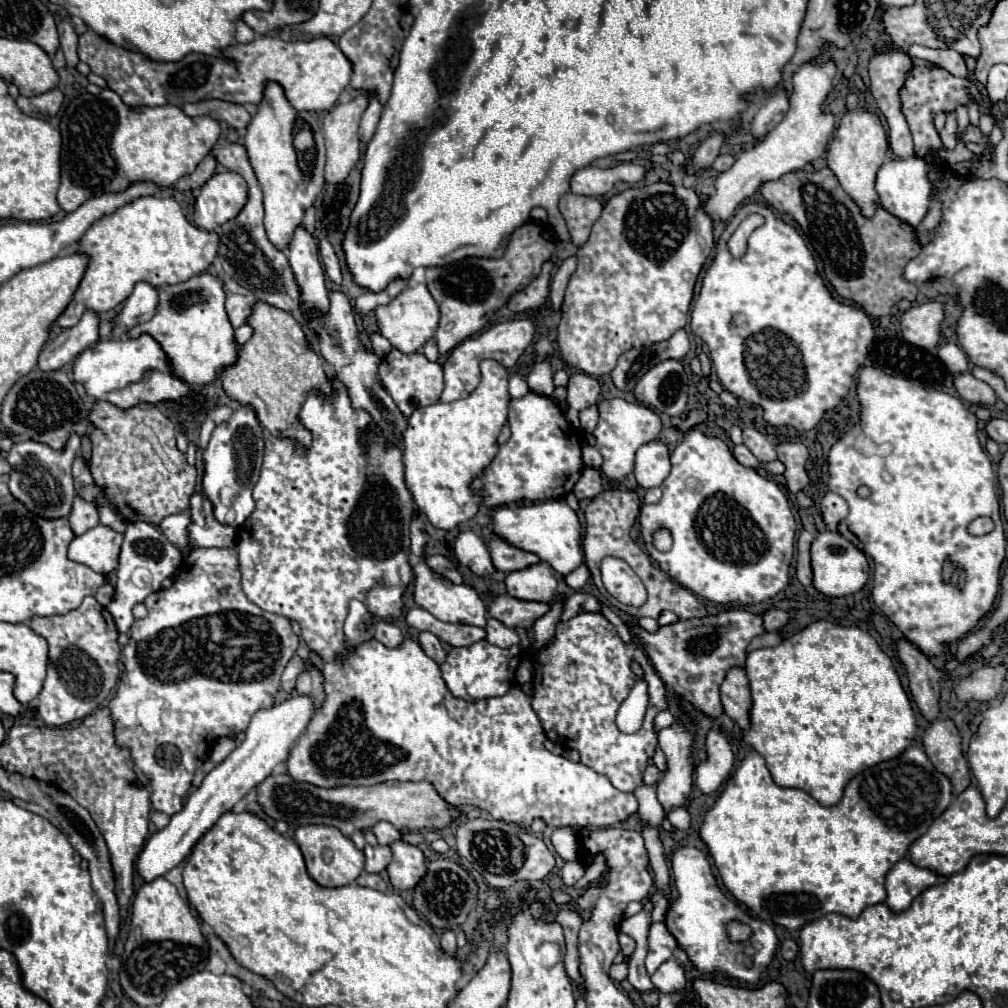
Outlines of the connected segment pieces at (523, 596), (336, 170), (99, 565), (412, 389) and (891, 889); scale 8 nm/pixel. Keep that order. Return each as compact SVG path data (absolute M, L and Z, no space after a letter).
M536 563L524 571L512 571L506 575L508 595L520 601L550 603L556 597L556 579L546 563Z
M360 93L352 101L338 103L326 113L322 127L324 127L324 141L326 141L326 181L328 183L342 183L348 177L352 165L358 163L360 159L358 125L360 125L360 117L366 111L366 107L368 107L368 95Z
M96 525L84 535L78 535L68 545L68 557L74 563L82 563L96 573L108 575L118 565L122 535L106 525Z
M392 349L390 355L386 355L382 359L382 363L380 363L380 381L382 381L384 389L390 393L390 397L394 399L394 403L398 405L398 409L406 417L410 417L414 413L414 409L418 409L418 407L428 407L432 403L438 403L440 393L444 389L440 363L430 363L422 353L404 355L398 349Z
M900 859L886 875L886 905L890 911L900 913L910 907L912 899L918 897L926 887L946 881L930 869L920 869L908 859Z

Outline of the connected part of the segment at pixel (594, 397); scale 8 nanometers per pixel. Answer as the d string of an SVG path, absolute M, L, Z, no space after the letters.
M574 373L570 377L566 389L568 389L566 401L568 401L570 409L574 409L574 411L592 407L600 399L600 383L586 373Z

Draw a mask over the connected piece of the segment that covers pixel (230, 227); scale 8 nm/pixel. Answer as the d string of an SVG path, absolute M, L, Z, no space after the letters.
M220 137L218 143L212 147L212 155L216 159L216 163L224 165L226 169L242 175L248 183L248 203L246 207L240 211L240 215L228 223L224 223L218 229L220 235L220 249L218 249L218 261L224 269L224 273L234 279L236 283L240 283L244 289L252 291L258 299L284 309L284 311L296 311L300 307L300 291L294 279L294 273L288 265L288 259L282 251L278 251L266 237L264 225L262 225L262 215L264 215L264 207L262 207L262 189L258 185L258 179L252 171L252 165L248 161L246 149L238 143L230 143L228 139Z

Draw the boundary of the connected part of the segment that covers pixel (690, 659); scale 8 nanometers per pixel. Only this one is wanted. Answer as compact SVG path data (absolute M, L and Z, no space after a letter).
M730 609L718 615L708 615L704 619L678 621L666 627L660 627L656 633L648 633L640 627L634 627L632 633L638 637L640 645L652 659L652 665L664 685L676 691L682 699L694 705L704 715L716 719L724 713L720 703L720 683L724 681L728 669L744 667L748 643L764 633L762 617L744 611Z

